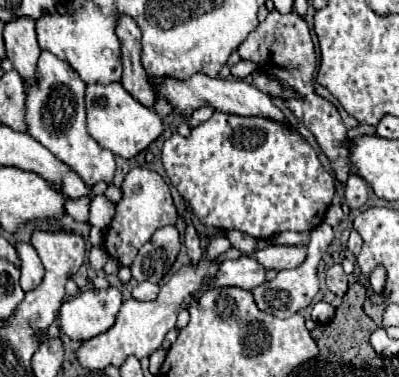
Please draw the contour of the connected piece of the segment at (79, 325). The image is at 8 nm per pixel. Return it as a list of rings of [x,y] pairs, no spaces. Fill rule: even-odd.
[[[117,288],[85,290],[63,300],[57,312],[59,330],[71,340],[89,340],[107,332],[119,312],[121,294]]]

